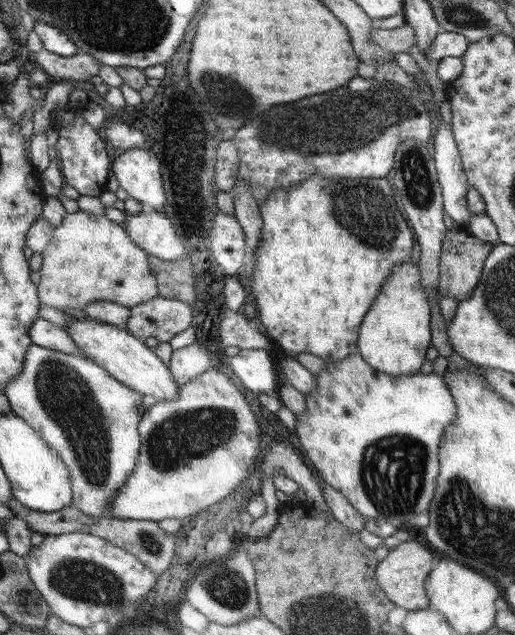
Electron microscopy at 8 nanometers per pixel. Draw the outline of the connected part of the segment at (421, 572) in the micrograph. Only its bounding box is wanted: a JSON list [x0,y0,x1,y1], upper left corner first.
[375,540,435,611]

